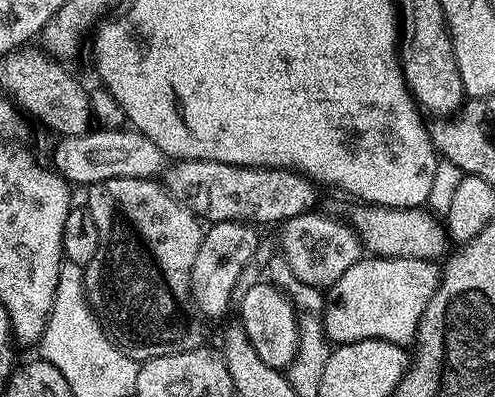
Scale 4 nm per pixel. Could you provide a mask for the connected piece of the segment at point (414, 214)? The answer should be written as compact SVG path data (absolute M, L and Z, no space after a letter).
M355 204L355 207L351 210L351 218L349 217L349 225L358 234L364 251L368 255L377 258L425 258L428 260L439 260L439 257L442 259L448 253L449 235L444 223L427 208Z

